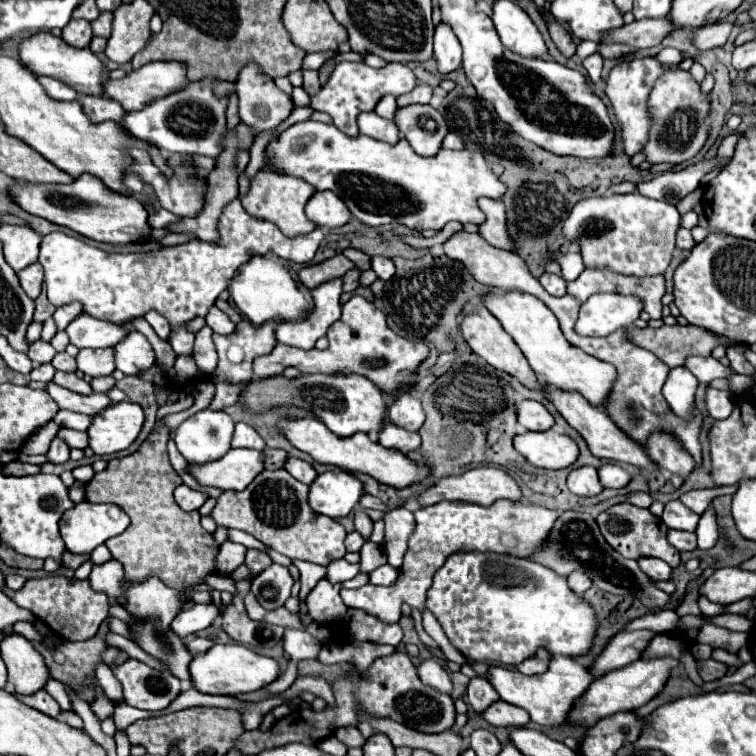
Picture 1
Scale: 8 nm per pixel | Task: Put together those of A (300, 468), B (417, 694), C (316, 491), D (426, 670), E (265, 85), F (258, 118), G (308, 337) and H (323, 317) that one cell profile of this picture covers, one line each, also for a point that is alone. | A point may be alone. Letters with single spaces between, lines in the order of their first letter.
A
B
C
D
E F
G H

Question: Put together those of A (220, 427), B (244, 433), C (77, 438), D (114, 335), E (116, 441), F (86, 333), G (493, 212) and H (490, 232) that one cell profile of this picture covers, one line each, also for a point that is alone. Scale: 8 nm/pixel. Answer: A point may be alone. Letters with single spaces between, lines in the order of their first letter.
A
B
C
D F
E
G H

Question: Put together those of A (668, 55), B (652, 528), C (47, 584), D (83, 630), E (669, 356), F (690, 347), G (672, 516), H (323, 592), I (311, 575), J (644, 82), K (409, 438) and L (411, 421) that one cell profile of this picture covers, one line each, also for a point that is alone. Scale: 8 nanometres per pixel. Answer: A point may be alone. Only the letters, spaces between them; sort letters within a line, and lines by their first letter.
A
B
C D
E F
G
H
I
J
K
L

